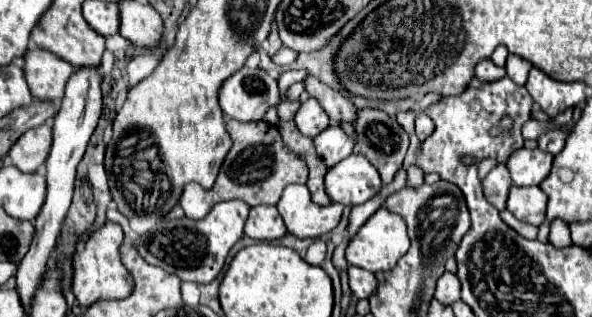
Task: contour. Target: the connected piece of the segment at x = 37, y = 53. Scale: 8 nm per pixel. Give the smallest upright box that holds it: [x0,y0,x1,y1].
[24,48,72,100]

